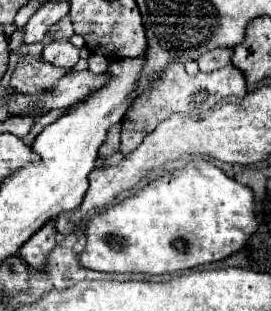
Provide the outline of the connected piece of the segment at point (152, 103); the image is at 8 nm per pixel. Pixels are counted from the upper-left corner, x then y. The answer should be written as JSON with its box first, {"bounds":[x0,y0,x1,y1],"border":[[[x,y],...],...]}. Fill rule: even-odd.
{"bounds":[121,63,247,155],"border":[[[171,63],[167,67],[167,71],[163,73],[159,85],[153,91],[143,93],[129,107],[129,111],[127,111],[127,115],[121,123],[121,153],[129,155],[133,149],[137,149],[137,145],[143,141],[143,137],[147,133],[151,133],[161,121],[165,121],[173,113],[199,115],[199,113],[207,111],[209,107],[213,107],[215,103],[219,103],[221,99],[225,99],[225,97],[243,99],[245,93],[247,93],[245,77],[233,65],[229,65],[225,69],[219,69],[219,71],[213,71],[213,73],[199,73],[197,77],[191,77],[181,63]]]}

